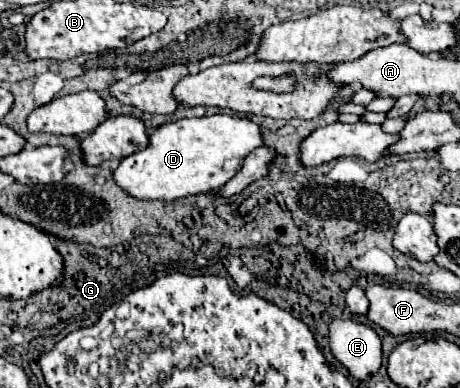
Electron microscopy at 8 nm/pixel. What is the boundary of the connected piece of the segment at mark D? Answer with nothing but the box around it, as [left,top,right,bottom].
[113,115,261,201]

